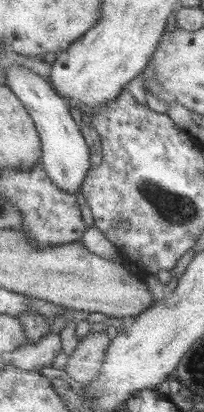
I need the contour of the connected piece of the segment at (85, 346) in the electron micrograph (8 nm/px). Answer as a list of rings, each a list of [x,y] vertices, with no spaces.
[[[107,331],[89,333],[78,342],[74,353],[69,357],[65,370],[67,377],[81,384],[91,384],[100,376],[111,338]]]

